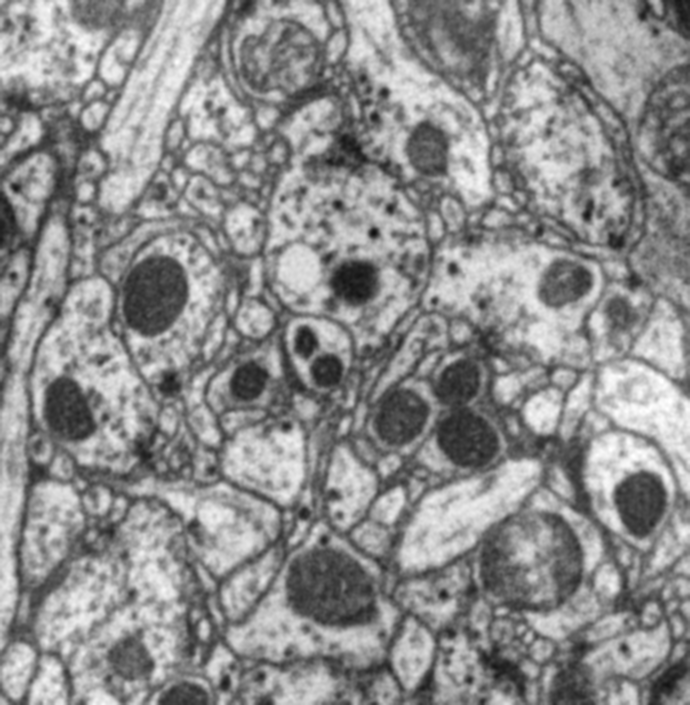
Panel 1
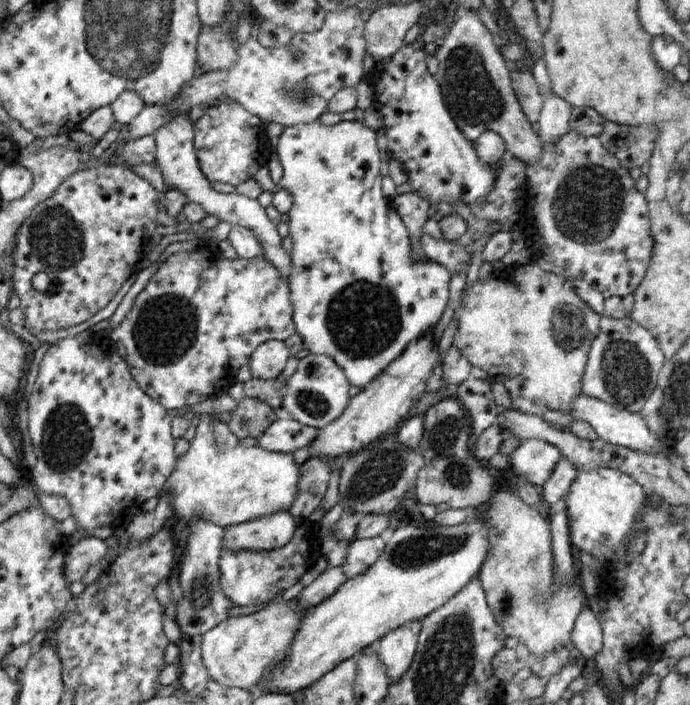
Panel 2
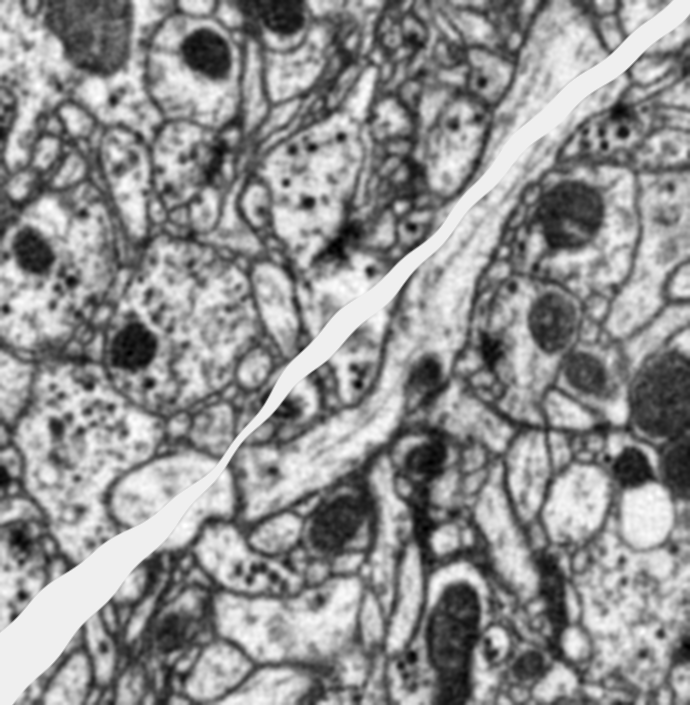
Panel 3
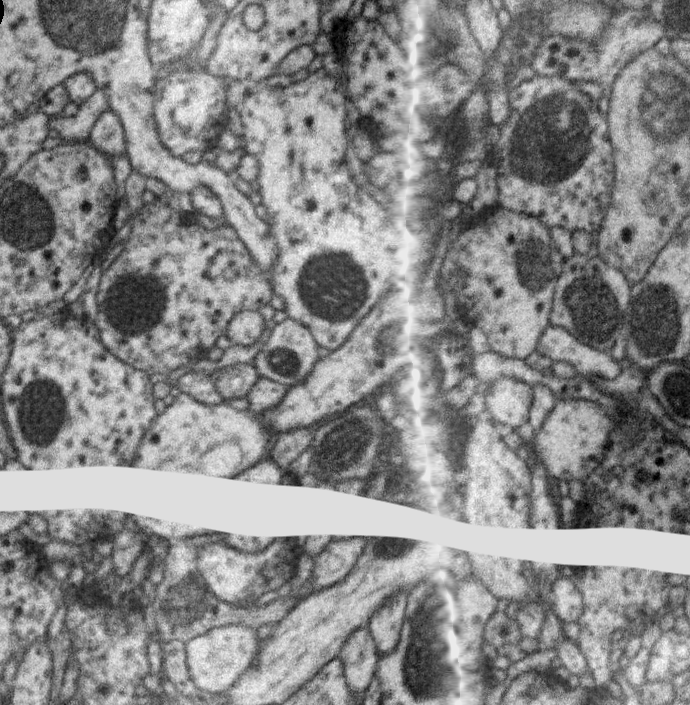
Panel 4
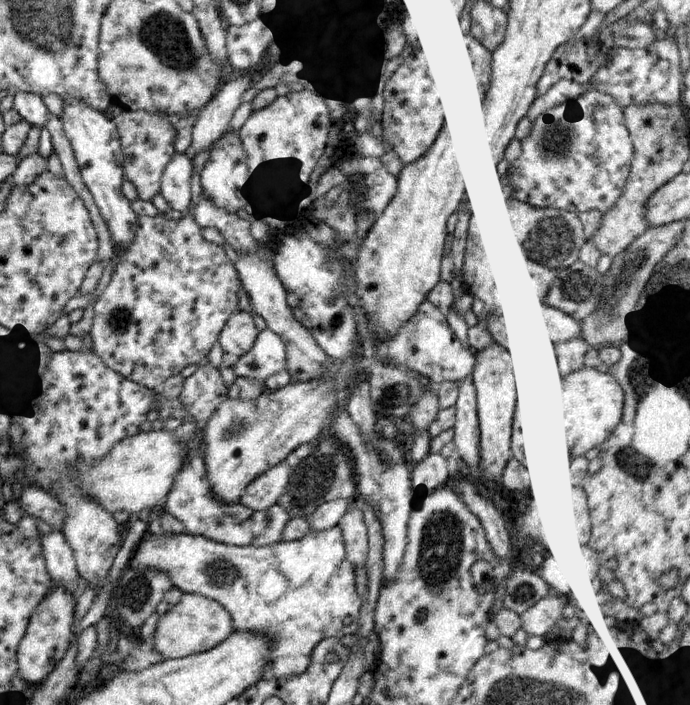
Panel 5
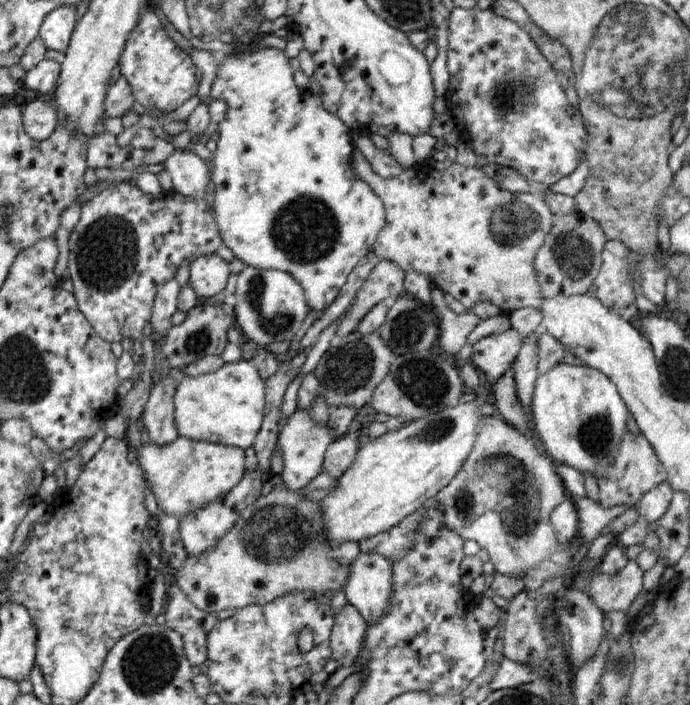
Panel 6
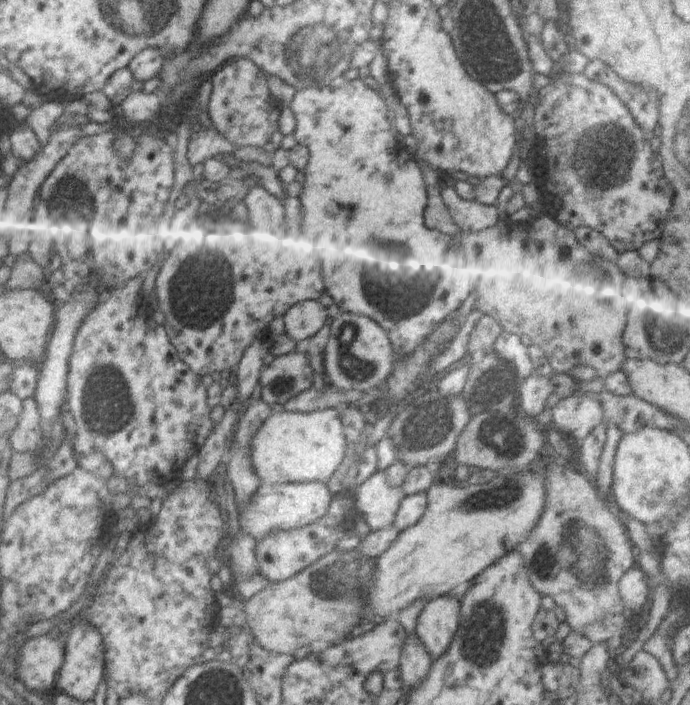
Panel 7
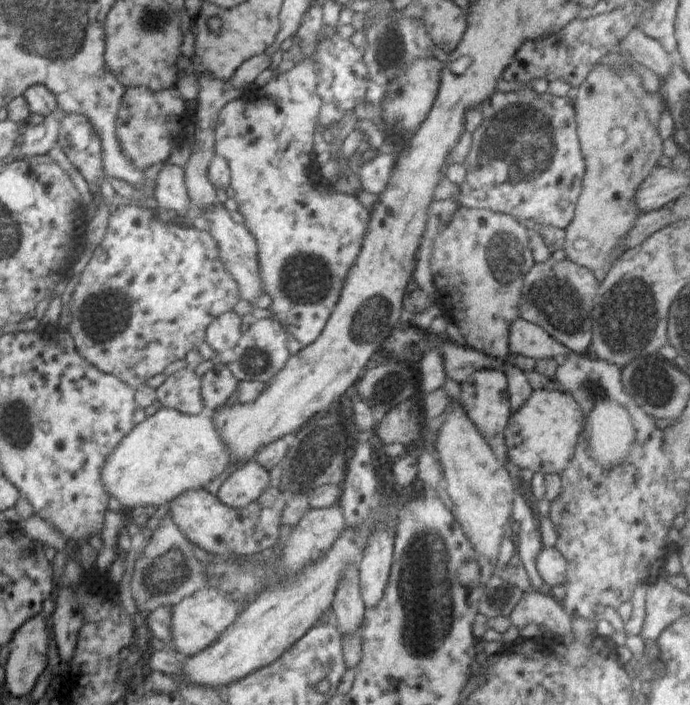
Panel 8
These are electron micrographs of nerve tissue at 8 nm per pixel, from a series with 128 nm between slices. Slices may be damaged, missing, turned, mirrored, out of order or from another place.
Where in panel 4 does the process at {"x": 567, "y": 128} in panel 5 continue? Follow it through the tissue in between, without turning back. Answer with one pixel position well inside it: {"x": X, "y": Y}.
{"x": 554, "y": 157}

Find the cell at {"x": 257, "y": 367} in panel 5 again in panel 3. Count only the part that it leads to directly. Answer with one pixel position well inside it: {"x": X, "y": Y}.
{"x": 297, "y": 403}

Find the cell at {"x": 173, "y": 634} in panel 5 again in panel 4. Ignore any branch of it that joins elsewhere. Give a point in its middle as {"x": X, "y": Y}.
{"x": 215, "y": 661}

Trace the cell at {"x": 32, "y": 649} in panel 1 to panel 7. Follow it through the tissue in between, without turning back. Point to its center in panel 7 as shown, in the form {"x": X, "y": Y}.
{"x": 39, "y": 661}

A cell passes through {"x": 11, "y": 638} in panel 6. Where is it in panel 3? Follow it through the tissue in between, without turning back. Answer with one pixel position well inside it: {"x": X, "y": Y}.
{"x": 70, "y": 687}

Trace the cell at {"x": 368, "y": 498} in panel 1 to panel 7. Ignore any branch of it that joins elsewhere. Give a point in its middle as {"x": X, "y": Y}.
{"x": 377, "y": 501}

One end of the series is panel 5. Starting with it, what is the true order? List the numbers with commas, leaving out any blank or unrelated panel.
5, 3, 8, 4, 2, 7, 6, 1

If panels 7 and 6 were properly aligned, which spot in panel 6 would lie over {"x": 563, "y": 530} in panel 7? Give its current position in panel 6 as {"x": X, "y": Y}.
{"x": 480, "y": 471}

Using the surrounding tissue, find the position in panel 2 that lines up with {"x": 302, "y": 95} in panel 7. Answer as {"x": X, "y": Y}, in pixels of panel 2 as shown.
{"x": 294, "y": 133}

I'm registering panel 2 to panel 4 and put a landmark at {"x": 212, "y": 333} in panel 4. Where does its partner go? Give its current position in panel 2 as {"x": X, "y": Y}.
{"x": 233, "y": 368}

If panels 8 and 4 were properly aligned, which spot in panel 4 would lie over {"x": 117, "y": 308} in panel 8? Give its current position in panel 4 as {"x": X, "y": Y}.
{"x": 139, "y": 304}

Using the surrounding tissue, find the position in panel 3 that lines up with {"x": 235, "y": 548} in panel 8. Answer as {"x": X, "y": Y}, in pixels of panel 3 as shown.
{"x": 266, "y": 596}

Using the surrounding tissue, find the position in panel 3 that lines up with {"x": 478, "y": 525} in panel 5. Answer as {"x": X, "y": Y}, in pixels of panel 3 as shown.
{"x": 488, "y": 594}

